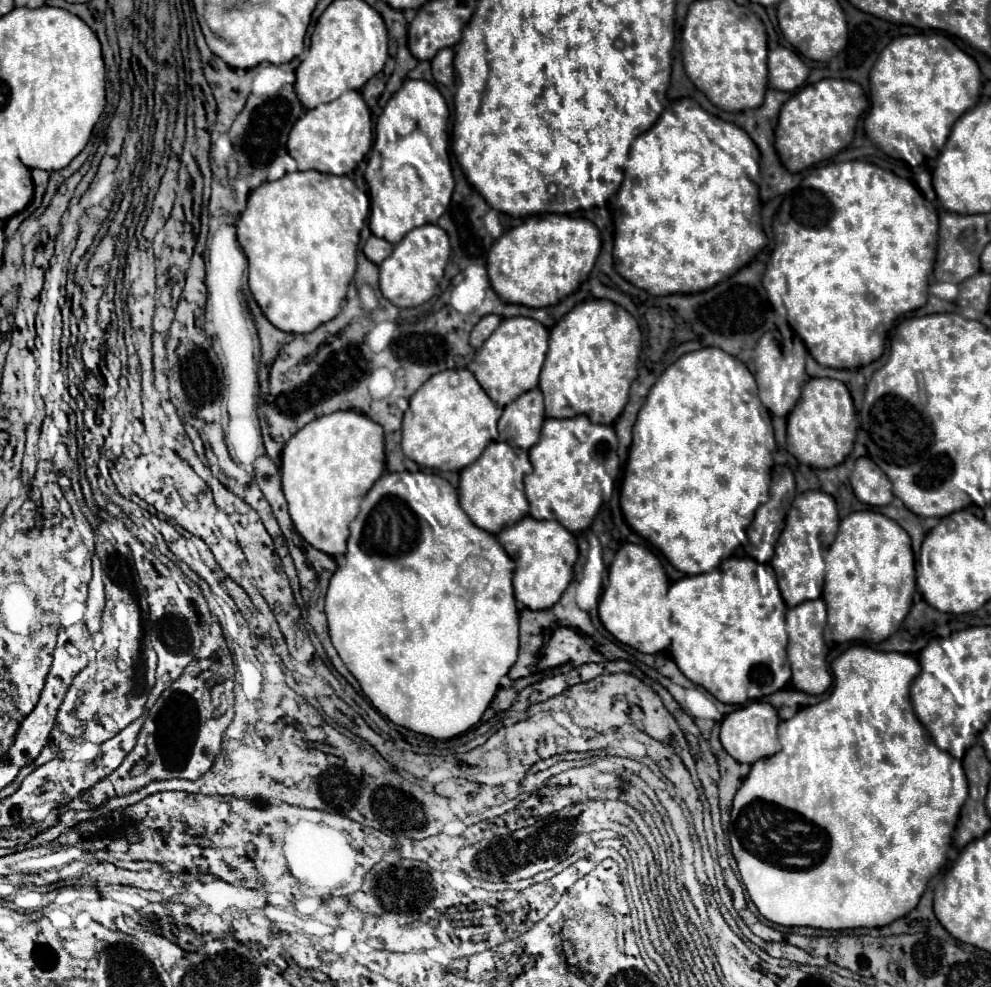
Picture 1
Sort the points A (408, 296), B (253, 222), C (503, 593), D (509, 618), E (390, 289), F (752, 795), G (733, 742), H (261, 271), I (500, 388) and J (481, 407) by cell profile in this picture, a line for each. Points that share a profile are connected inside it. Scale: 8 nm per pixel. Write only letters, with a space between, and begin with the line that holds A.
A E
B H
C D
F
G
I
J

